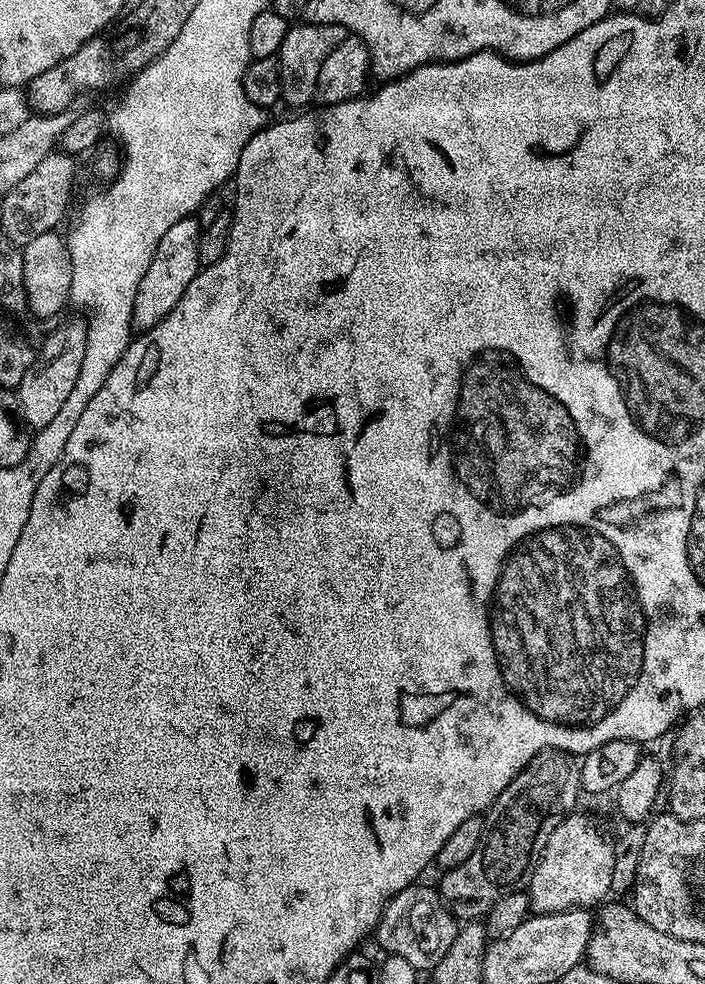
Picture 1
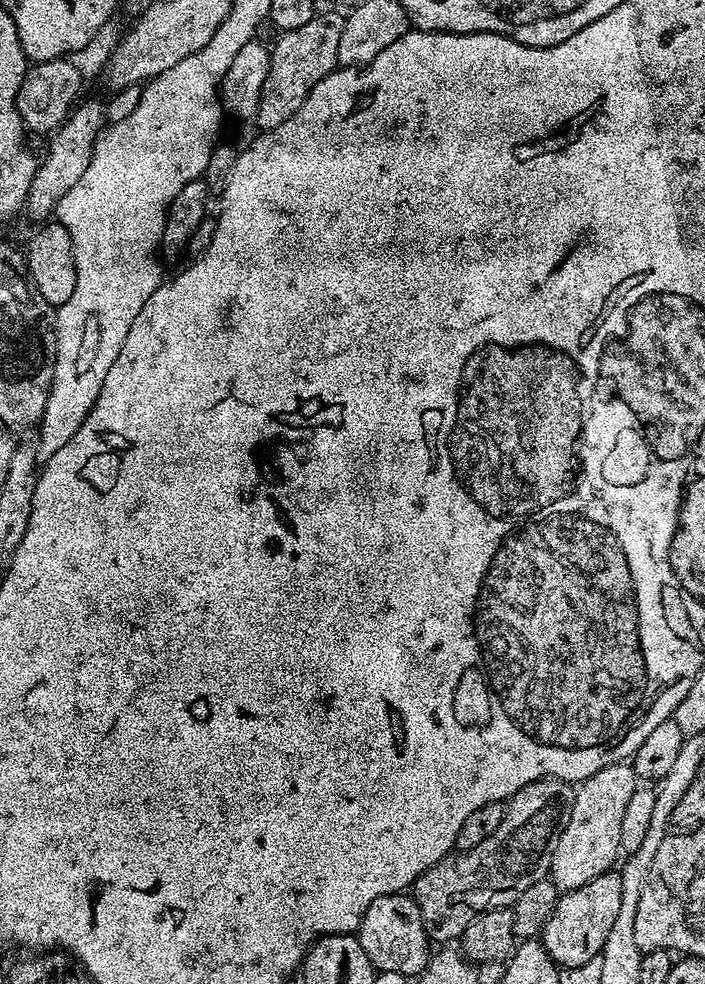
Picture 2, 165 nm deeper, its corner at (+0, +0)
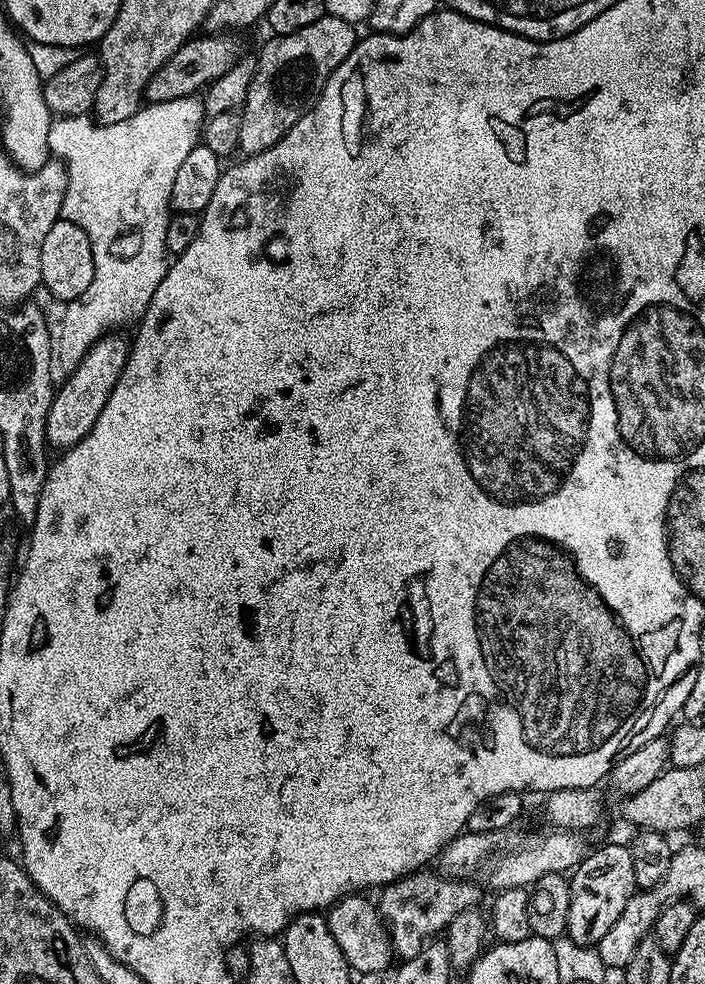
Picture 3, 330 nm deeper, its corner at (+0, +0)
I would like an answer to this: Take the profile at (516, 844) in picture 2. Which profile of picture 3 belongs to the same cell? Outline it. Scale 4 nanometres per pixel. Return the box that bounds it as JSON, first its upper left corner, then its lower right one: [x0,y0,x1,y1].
[378,870,478,961]

